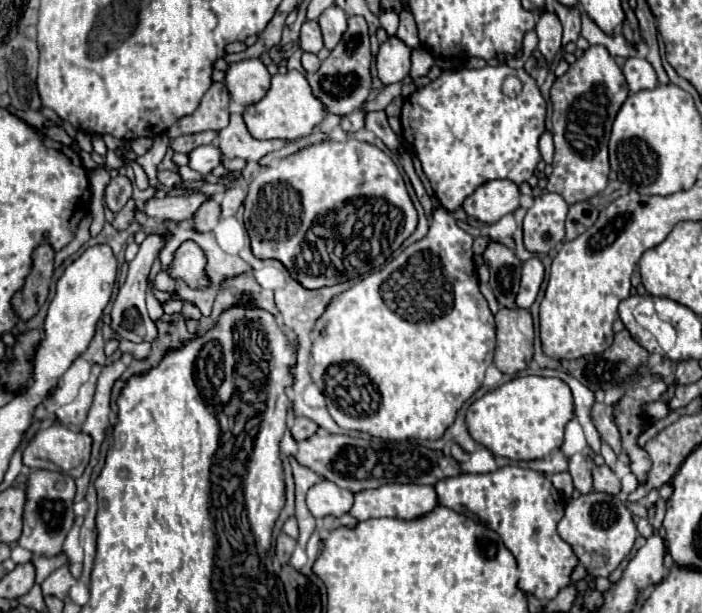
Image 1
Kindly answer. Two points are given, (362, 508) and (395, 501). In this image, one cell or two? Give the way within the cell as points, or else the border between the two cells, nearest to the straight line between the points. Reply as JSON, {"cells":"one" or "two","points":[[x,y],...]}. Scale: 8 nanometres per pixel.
{"cells":"one","points":[[379,511]]}

